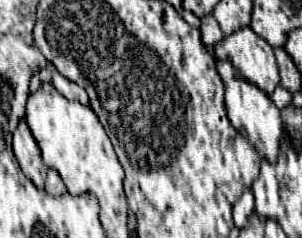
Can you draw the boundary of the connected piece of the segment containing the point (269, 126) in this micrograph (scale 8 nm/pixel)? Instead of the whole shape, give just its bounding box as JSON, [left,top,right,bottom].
[215,59,283,163]

